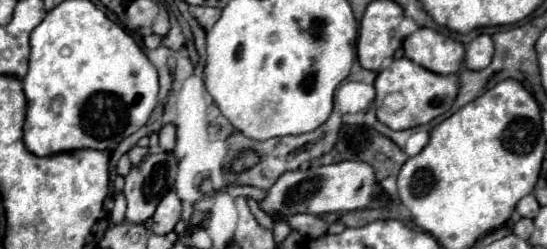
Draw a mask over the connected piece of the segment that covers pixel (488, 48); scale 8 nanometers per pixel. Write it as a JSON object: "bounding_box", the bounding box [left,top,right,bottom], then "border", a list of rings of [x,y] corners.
{"bounding_box":[466,35,494,69],"border":[[[478,35],[472,43],[468,43],[466,47],[466,69],[484,69],[490,65],[494,55],[494,43],[490,39],[490,35]]]}

